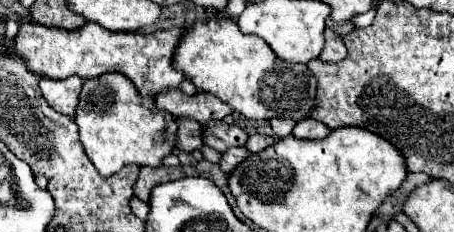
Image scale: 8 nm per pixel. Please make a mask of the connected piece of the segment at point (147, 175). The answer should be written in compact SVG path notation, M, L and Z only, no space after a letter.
M142 167L140 169L140 177L134 185L134 195L138 199L142 199L144 203L148 203L150 193L156 185L160 183L168 183L168 181L176 181L186 177L182 167L160 167L160 169L152 169L152 167Z

